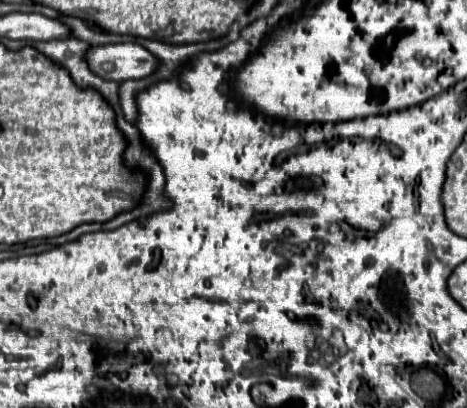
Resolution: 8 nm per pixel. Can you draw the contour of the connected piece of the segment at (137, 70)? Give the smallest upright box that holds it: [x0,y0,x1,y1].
[88,43,160,81]

